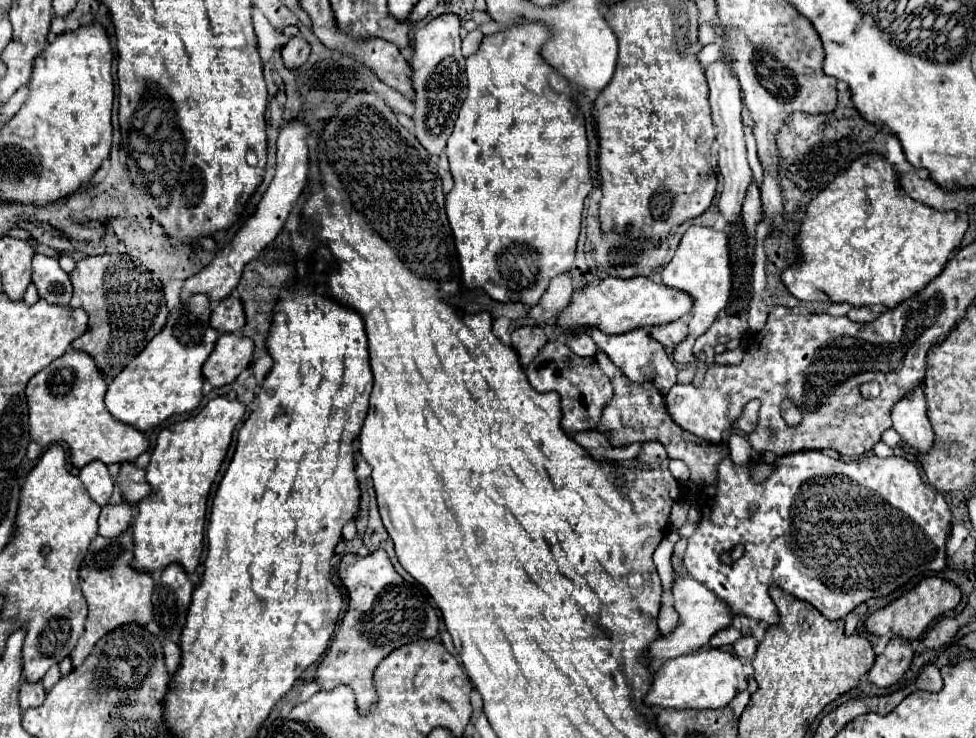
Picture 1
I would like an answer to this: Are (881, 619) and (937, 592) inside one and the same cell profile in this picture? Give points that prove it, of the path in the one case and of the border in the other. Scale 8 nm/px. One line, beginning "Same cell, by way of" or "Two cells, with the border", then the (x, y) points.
Same cell, by way of (894, 608), (934, 601)

